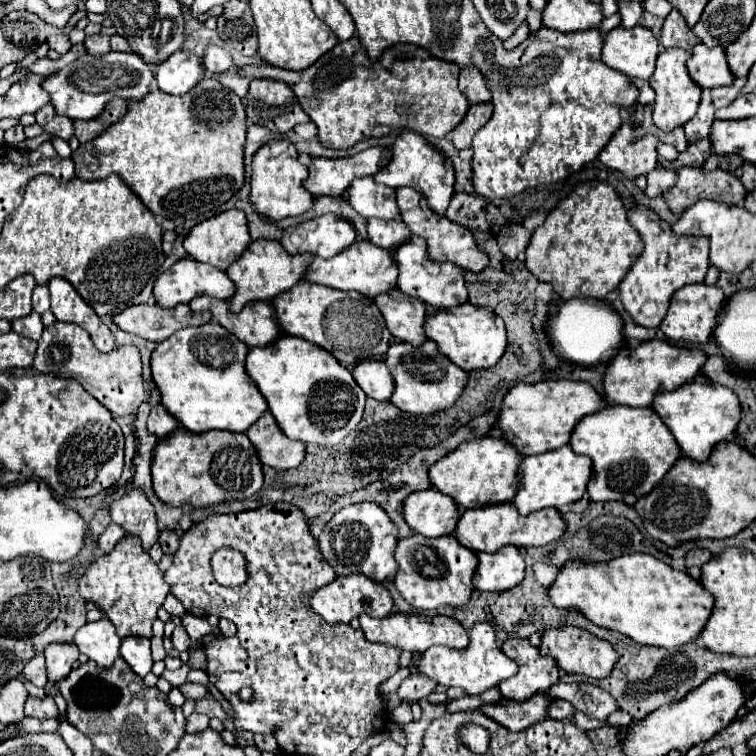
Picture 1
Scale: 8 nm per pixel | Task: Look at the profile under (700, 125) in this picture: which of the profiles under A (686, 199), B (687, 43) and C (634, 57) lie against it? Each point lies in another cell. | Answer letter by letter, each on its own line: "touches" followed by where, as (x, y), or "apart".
A: apart
B: apart
C: apart

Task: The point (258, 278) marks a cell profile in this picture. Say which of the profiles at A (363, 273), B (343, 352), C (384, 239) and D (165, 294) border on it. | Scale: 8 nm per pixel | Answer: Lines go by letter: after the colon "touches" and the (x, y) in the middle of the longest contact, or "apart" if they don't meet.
A: touches (308, 266)
B: touches (286, 289)
C: apart
D: touches (233, 283)

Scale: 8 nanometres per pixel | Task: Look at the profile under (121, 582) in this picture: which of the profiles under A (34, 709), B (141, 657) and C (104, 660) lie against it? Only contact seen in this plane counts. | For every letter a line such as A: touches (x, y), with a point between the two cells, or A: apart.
A: apart
B: touches (136, 635)
C: touches (113, 626)

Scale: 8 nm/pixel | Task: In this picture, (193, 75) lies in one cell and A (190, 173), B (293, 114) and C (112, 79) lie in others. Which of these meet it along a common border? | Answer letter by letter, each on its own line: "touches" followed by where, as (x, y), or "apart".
A: touches (177, 94)
B: apart
C: touches (154, 77)

